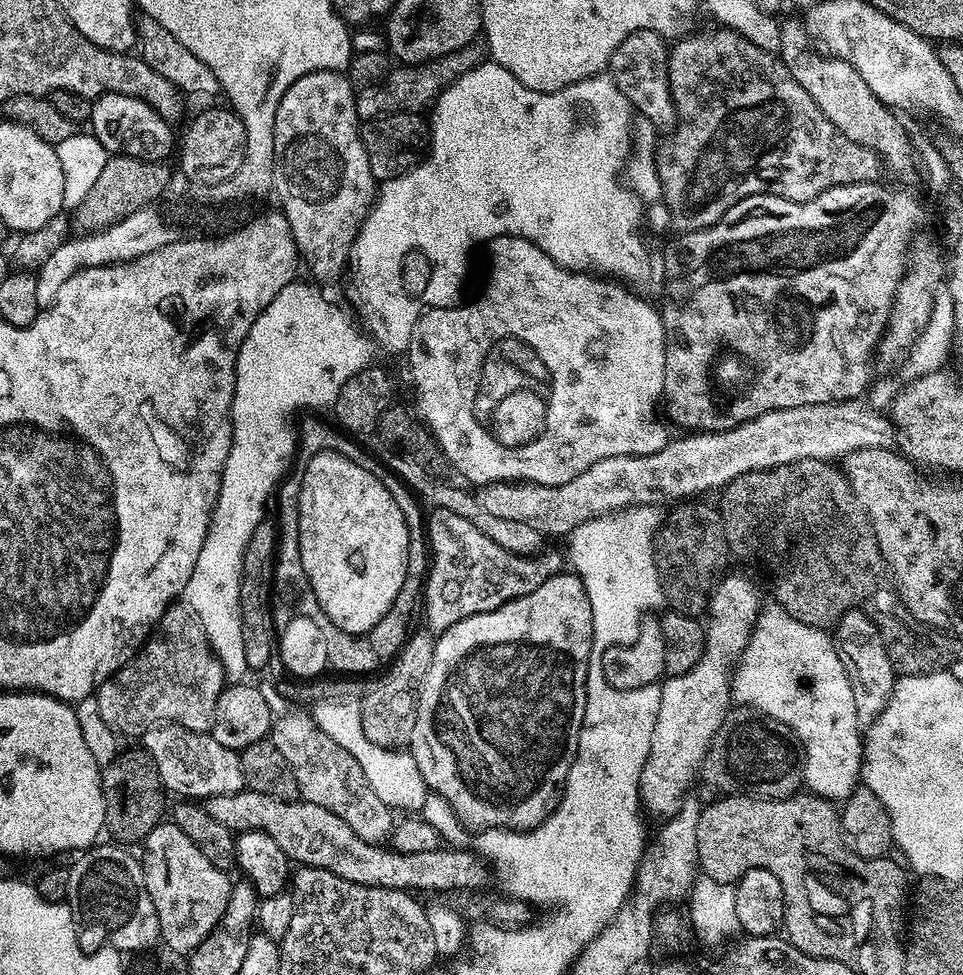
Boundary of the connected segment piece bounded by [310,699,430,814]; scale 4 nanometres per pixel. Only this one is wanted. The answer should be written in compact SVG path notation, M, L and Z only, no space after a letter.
M351 699L325 700L313 703L311 708L310 716L315 727L320 728L338 746L342 746L343 750L354 756L355 762L358 762L365 774L369 787L384 804L392 810L401 808L402 811L408 812L404 814L416 814L423 809L430 789L425 784L411 751L383 748L370 742L370 738L366 738L366 734L362 730L359 703L353 702Z

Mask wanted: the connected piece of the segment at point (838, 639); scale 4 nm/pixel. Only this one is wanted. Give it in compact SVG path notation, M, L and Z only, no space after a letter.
M850 610L841 617L834 628L834 640L838 658L842 662L846 674L852 679L854 714L858 714L861 729L867 730L878 718L878 714L882 714L882 710L892 697L892 691L898 679L897 674L892 669L884 643L880 641L876 624L864 612Z

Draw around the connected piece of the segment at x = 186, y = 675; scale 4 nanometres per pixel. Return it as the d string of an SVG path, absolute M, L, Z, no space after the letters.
M177 602L165 610L151 636L136 651L135 656L110 679L100 684L94 697L98 704L98 714L106 726L121 737L140 738L148 729L161 724L177 724L191 732L208 732L214 722L214 708L218 706L218 698L225 687L224 667L206 638L206 630L202 630L202 622L198 622L198 614L194 614L189 604Z

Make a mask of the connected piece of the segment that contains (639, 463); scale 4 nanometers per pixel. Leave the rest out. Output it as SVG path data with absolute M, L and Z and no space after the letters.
M860 400L794 406L786 410L770 410L725 432L684 434L681 440L672 440L665 448L657 447L644 456L602 458L602 462L594 462L594 466L570 482L489 484L479 489L478 499L486 514L526 522L526 526L534 526L544 538L564 538L582 526L582 522L633 506L660 506L663 500L680 502L685 498L696 498L699 492L723 489L742 474L761 472L799 460L836 462L863 448L886 448L890 444L888 438L893 434L894 426L889 417L872 411Z

